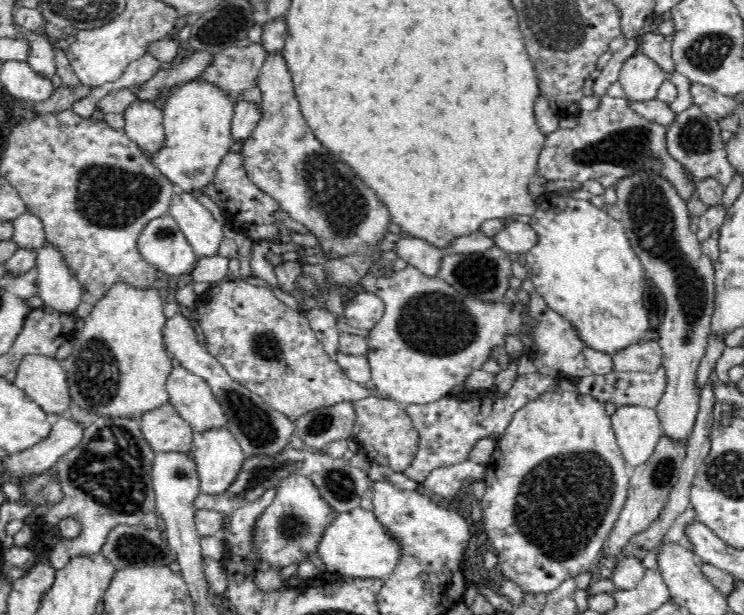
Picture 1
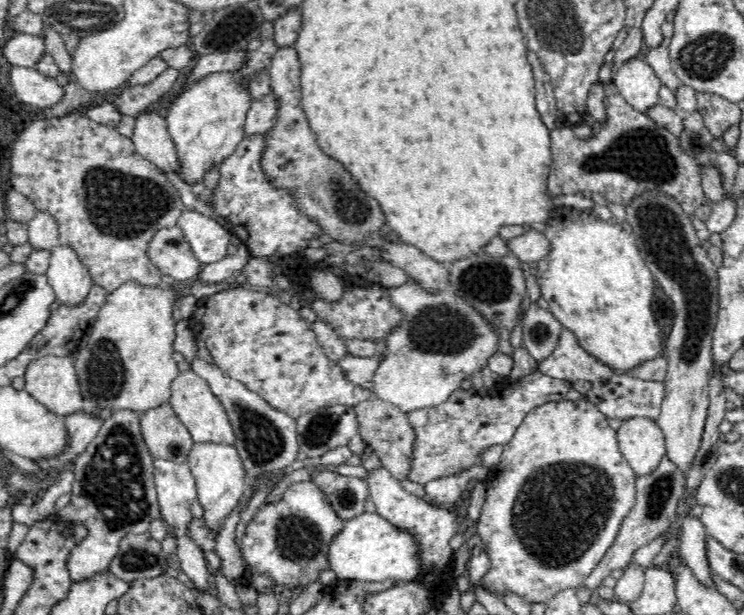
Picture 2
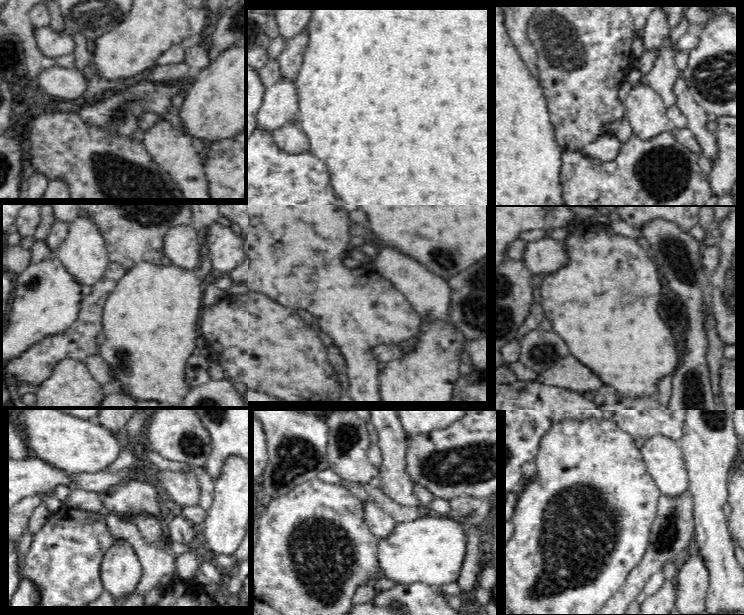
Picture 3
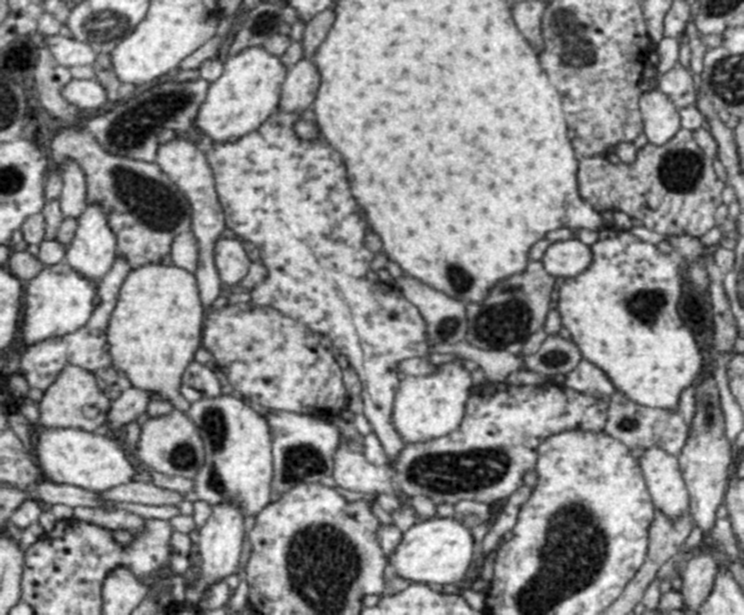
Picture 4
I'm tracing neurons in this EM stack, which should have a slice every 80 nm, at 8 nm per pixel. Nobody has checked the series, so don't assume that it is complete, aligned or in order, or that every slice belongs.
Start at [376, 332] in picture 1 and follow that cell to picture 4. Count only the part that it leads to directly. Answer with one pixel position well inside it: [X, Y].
[425, 408]

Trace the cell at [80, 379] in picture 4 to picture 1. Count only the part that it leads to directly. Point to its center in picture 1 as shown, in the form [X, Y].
[44, 380]

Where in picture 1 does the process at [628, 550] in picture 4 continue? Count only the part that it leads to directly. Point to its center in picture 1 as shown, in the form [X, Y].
[558, 481]

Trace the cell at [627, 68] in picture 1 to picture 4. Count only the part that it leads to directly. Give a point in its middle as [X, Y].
[661, 120]

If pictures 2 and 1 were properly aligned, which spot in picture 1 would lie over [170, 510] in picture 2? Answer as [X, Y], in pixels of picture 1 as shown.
[170, 507]

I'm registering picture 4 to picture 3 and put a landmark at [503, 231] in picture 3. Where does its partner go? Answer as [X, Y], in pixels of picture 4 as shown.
[512, 229]

